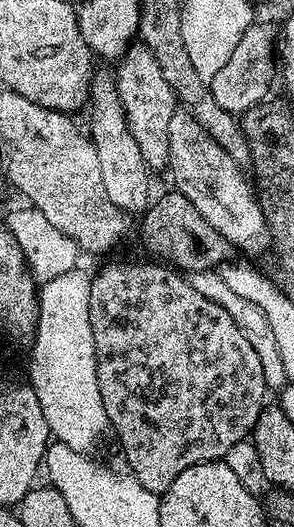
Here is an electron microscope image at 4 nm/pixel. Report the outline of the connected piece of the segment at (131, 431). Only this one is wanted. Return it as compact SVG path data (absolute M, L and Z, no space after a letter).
M112 262L101 268L97 274L91 275L90 284L90 328L94 332L94 348L96 349L96 375L98 376L98 392L102 396L102 404L106 408L108 425L111 433L116 433L120 441L120 450L128 461L127 469L133 478L142 484L142 488L150 488L157 496L163 496L186 468L196 466L200 462L219 462L226 452L234 448L234 444L245 441L256 427L258 416L266 405L266 387L262 376L262 364L258 361L258 352L250 345L250 340L242 336L242 328L230 320L230 312L218 304L214 304L202 292L197 292L183 273L164 264L152 262Z

